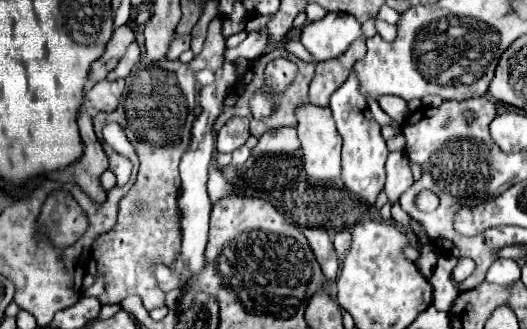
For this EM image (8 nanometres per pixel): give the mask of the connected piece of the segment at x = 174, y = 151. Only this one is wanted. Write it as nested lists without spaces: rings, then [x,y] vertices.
[[[214,19],[208,27],[208,37],[204,41],[204,49],[200,55],[196,55],[190,63],[182,65],[180,61],[158,61],[158,63],[148,63],[142,59],[132,73],[126,77],[126,89],[122,95],[122,101],[114,113],[96,113],[94,121],[94,131],[102,139],[102,127],[110,121],[116,121],[124,131],[126,137],[132,141],[136,147],[136,153],[140,157],[140,169],[142,169],[142,179],[134,183],[130,193],[120,201],[120,211],[118,211],[118,223],[110,233],[100,235],[94,245],[92,245],[92,257],[98,263],[98,271],[104,275],[106,283],[106,293],[100,299],[102,305],[108,303],[120,303],[128,295],[140,295],[144,301],[144,307],[148,311],[156,307],[164,307],[166,299],[164,293],[158,289],[152,265],[148,265],[148,241],[150,241],[150,263],[162,263],[170,265],[178,253],[180,247],[180,213],[178,213],[178,189],[180,189],[180,177],[178,177],[178,163],[182,153],[186,151],[190,143],[190,131],[192,123],[196,119],[194,107],[196,107],[196,81],[194,73],[202,69],[212,69],[216,71],[222,65],[222,51],[224,51],[224,37],[222,37],[222,19]]]

